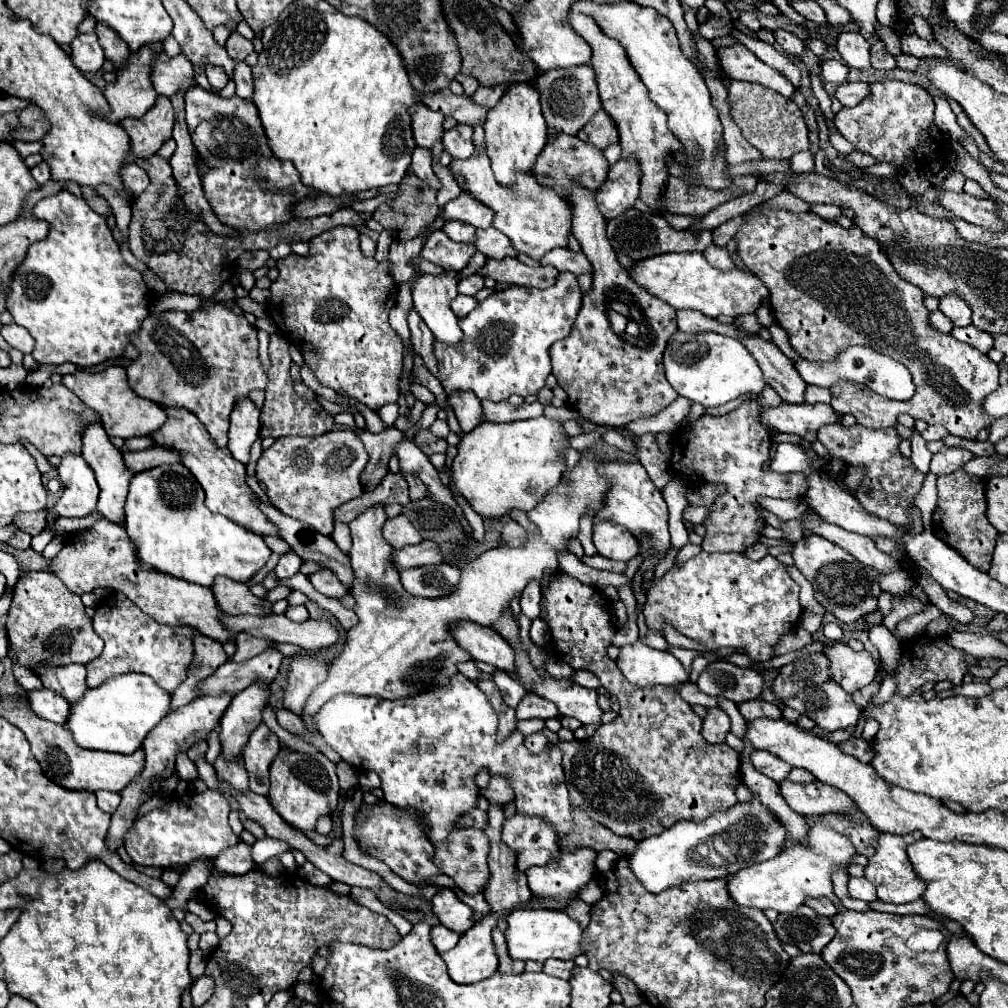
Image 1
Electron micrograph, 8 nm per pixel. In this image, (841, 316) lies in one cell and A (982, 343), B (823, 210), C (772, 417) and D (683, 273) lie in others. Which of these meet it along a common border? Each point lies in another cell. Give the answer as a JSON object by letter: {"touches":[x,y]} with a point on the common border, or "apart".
{"A":{"touches":[968,344]},"B":{"touches":[820,216]},"C":{"touches":[834,410]},"D":{"touches":[762,283]}}

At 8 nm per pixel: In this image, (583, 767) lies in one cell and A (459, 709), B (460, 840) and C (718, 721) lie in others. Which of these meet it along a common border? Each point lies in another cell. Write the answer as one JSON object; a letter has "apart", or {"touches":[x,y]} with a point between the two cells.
{"A":{"touches":[564,777]},"B":"apart","C":{"touches":[706,739]}}

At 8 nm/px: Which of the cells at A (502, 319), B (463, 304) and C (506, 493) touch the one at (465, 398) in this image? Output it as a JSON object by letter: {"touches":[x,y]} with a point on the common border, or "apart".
{"A":{"touches":[466,391]},"B":"apart","C":{"touches":[475,427]}}

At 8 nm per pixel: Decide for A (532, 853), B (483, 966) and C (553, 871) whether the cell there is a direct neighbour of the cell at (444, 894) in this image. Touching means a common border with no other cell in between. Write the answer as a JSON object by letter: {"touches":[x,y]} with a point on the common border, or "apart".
{"A":"apart","B":{"touches":[467,929]},"C":"apart"}

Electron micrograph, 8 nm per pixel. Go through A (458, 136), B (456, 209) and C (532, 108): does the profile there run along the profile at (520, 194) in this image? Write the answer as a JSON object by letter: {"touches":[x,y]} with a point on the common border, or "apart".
{"A":{"touches":[465,158]},"B":{"touches":[482,203]},"C":{"touches":[496,178]}}

